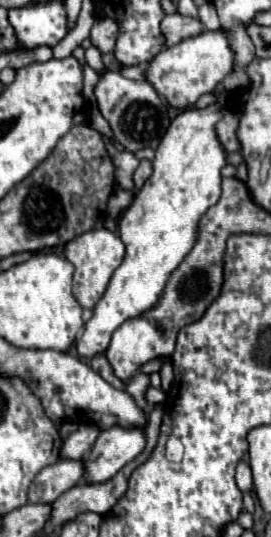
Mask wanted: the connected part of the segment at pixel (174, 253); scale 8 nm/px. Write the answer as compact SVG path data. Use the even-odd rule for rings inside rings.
M211 104L207 108L189 108L183 110L167 128L167 134L163 136L161 144L155 150L153 160L153 174L143 184L143 188L135 194L133 204L125 210L119 222L119 236L125 244L125 258L121 266L113 272L111 282L103 294L103 298L97 302L93 310L93 318L85 324L83 334L77 338L77 352L81 358L93 358L95 354L101 354L107 350L113 332L129 318L137 318L149 308L153 308L165 288L167 278L171 272L181 264L181 260L187 256L187 252L195 246L199 238L199 220L207 212L209 206L217 204L221 196L221 168L227 164L227 154L217 138L215 126L223 118L225 106Z

